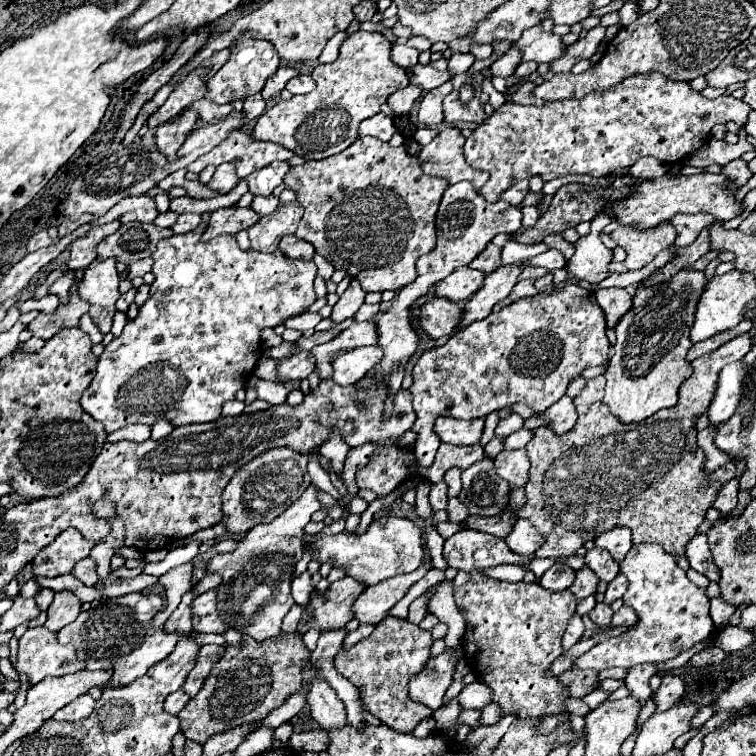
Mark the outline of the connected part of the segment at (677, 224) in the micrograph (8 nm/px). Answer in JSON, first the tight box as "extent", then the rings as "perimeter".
{"extent":[669,213,715,247],"perimeter":[[[679,213],[669,223],[677,231],[675,247],[685,247],[685,245],[691,245],[703,229],[711,227],[715,223],[715,217],[713,215],[681,215]]]}

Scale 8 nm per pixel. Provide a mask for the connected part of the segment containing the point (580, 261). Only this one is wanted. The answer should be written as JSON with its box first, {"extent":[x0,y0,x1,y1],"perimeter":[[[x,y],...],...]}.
{"extent":[567,229,613,283],"perimeter":[[[591,229],[589,235],[579,237],[575,243],[575,255],[567,261],[569,279],[585,279],[589,283],[597,283],[609,275],[607,263],[611,261],[613,251],[607,249],[599,241],[599,233]]]}

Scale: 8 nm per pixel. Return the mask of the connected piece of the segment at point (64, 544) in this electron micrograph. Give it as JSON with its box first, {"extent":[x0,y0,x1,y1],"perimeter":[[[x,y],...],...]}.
{"extent":[33,529,93,577],"perimeter":[[[67,529],[57,535],[53,543],[49,543],[45,549],[37,553],[33,559],[33,575],[37,577],[57,577],[63,573],[69,573],[73,565],[79,559],[89,557],[89,551],[93,549],[93,543],[87,541],[77,529]]]}

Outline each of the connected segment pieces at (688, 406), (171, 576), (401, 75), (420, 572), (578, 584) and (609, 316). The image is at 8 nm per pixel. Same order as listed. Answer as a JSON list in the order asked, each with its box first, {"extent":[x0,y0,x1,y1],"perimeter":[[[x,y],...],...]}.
[{"extent":[515,333,751,559],"perimeter":[[[741,333],[739,337],[733,337],[731,341],[715,349],[713,353],[691,361],[693,375],[683,381],[683,391],[679,393],[677,405],[671,409],[661,409],[641,423],[623,425],[621,421],[617,421],[615,415],[609,413],[609,409],[603,407],[601,397],[603,397],[605,377],[599,375],[595,379],[589,379],[587,385],[583,387],[583,393],[579,393],[573,399],[579,417],[571,433],[557,437],[548,427],[539,427],[534,430],[531,441],[525,445],[527,457],[531,461],[529,483],[525,485],[527,503],[521,509],[517,509],[515,515],[529,519],[533,527],[545,537],[545,543],[541,545],[541,549],[535,551],[535,557],[559,559],[561,555],[575,555],[577,549],[585,545],[585,541],[595,539],[599,533],[605,533],[619,525],[625,525],[631,529],[633,545],[659,543],[665,547],[667,553],[683,555],[685,541],[691,541],[695,537],[699,523],[703,523],[705,519],[705,511],[711,507],[717,495],[717,487],[715,489],[713,487],[703,489],[703,487],[709,481],[725,483],[735,477],[733,461],[727,461],[713,475],[705,477],[703,451],[695,441],[695,435],[697,435],[695,421],[705,413],[705,409],[709,407],[709,401],[713,399],[713,389],[717,387],[719,371],[727,363],[739,361],[741,357],[745,357],[745,353],[749,351],[749,345],[751,345],[749,333]]]},{"extent":[151,563,191,627],"perimeter":[[[191,563],[179,565],[179,567],[175,567],[169,573],[165,573],[165,575],[159,577],[159,583],[167,591],[167,607],[163,607],[161,613],[153,617],[153,621],[151,621],[153,627],[161,627],[169,619],[169,615],[173,613],[173,609],[179,605],[181,597],[191,589],[189,579],[191,579]]]},{"extent":[253,31,407,159],"perimeter":[[[357,31],[351,37],[345,39],[341,45],[341,53],[333,63],[317,65],[311,76],[316,83],[315,91],[305,95],[293,95],[287,101],[279,101],[271,109],[267,109],[253,129],[255,141],[273,141],[279,143],[297,155],[305,159],[325,159],[335,153],[341,153],[345,147],[349,147],[357,137],[357,125],[379,113],[379,107],[387,101],[391,93],[395,93],[401,87],[407,87],[407,71],[401,69],[391,61],[391,43],[381,33],[369,33],[369,31]]]},{"extent":[353,561,431,623],"perimeter":[[[427,561],[417,571],[407,575],[397,575],[391,579],[385,579],[373,587],[365,587],[365,591],[355,599],[353,603],[353,615],[361,623],[379,623],[387,617],[387,611],[407,593],[407,589],[419,581],[427,571],[431,569],[431,563]]]},{"extent":[569,567,599,599],"perimeter":[[[583,567],[583,569],[579,569],[577,579],[569,587],[569,591],[575,595],[575,599],[585,599],[595,593],[597,583],[599,583],[599,579],[595,577],[595,573],[589,567]]]},{"extent":[595,287,633,327],"perimeter":[[[615,287],[615,289],[597,289],[595,297],[597,297],[599,307],[605,313],[605,319],[607,319],[609,327],[615,327],[621,321],[621,317],[633,305],[633,299],[627,293],[627,289],[619,289],[619,287]]]}]

